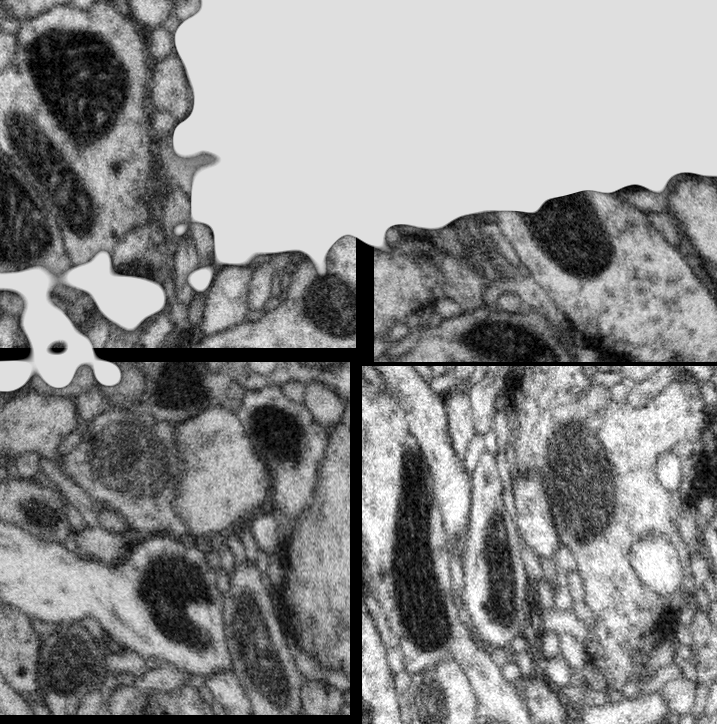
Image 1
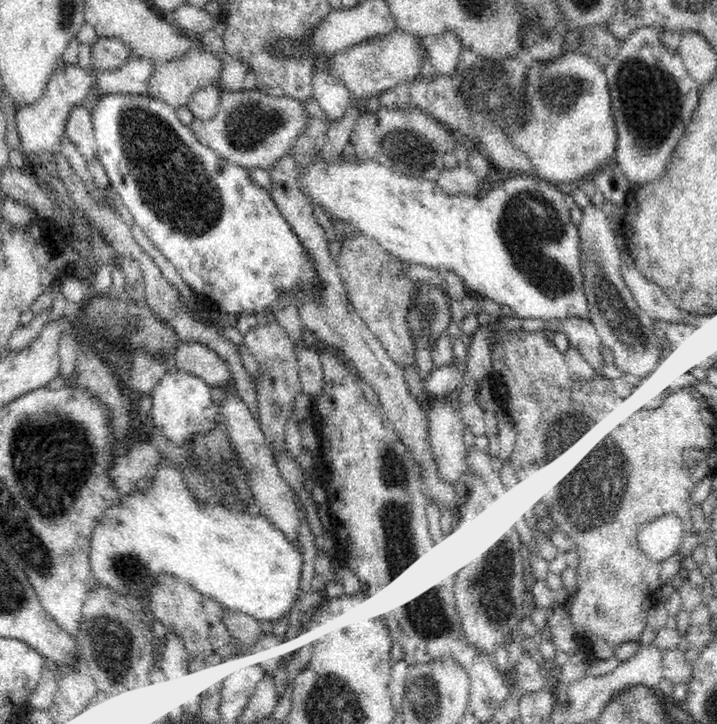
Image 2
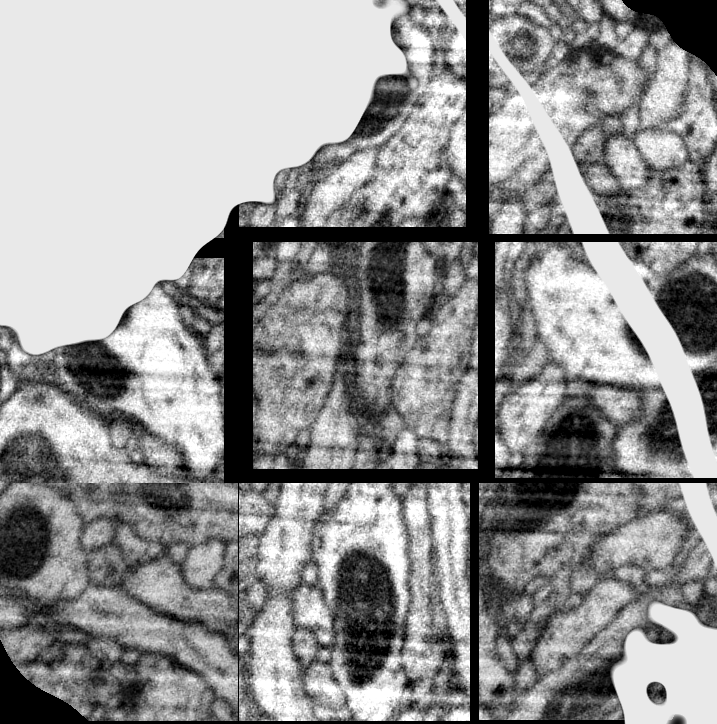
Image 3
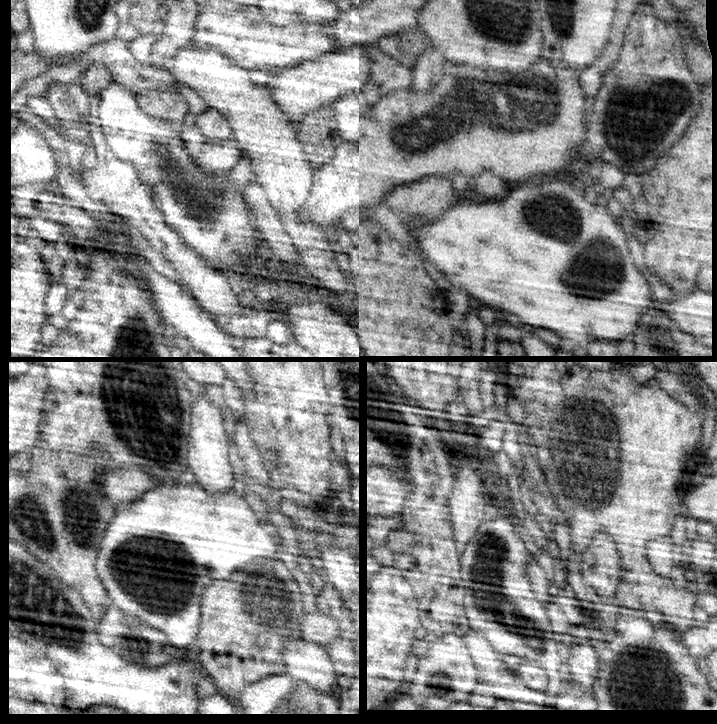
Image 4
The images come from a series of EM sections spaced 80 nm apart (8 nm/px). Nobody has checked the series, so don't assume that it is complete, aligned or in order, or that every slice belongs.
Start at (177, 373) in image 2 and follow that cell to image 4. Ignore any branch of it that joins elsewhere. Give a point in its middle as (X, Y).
(208, 460)

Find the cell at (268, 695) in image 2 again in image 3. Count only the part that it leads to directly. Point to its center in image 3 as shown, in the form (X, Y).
(660, 149)

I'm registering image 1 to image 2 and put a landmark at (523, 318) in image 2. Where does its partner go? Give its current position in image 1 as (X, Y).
(171, 681)

